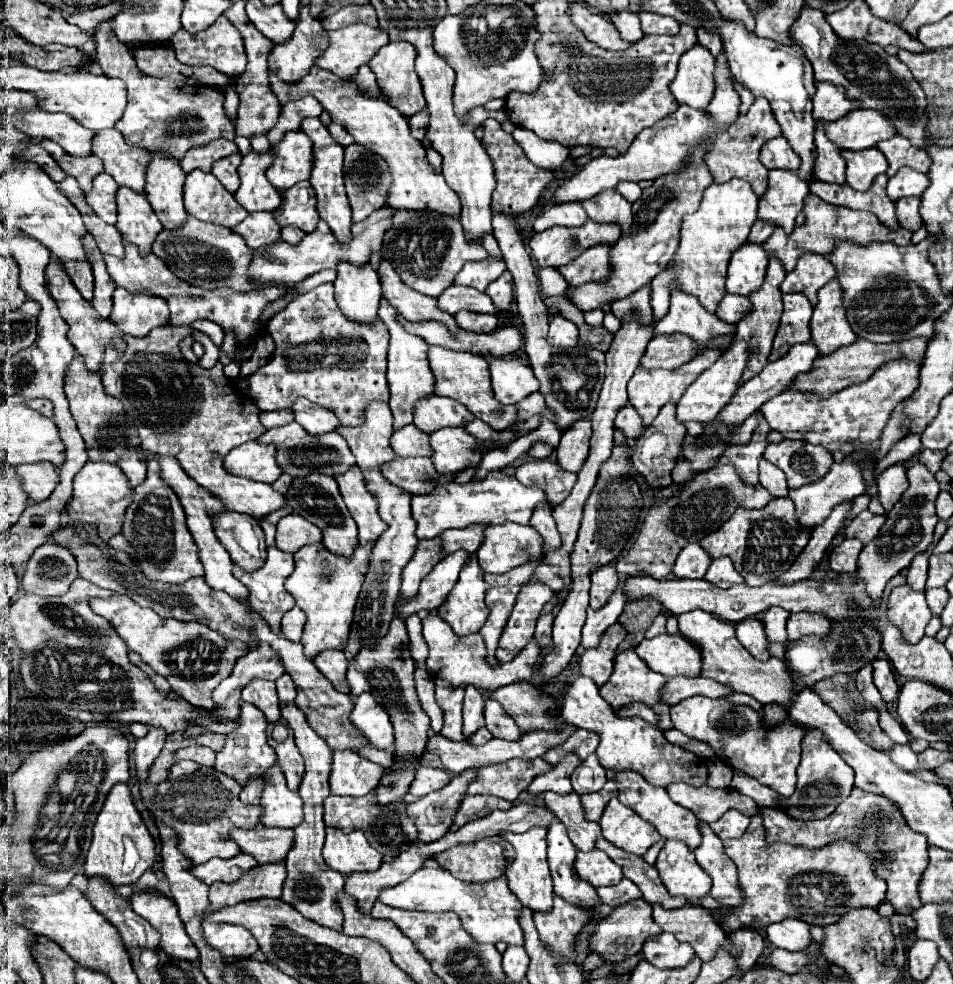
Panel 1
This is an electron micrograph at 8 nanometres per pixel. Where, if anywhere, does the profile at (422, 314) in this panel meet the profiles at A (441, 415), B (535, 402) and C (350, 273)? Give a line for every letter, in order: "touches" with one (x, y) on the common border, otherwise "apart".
A: apart
B: apart
C: touches (380, 283)

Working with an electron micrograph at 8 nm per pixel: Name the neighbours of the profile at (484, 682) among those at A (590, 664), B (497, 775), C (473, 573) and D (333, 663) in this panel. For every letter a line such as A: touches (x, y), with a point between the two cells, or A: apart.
A: apart
B: apart
C: touches (452, 628)
D: apart

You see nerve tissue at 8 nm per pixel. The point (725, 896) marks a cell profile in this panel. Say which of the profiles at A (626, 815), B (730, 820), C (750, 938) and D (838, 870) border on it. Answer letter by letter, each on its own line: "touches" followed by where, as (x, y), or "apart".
A: apart
B: touches (714, 833)
C: apart
D: touches (737, 876)

